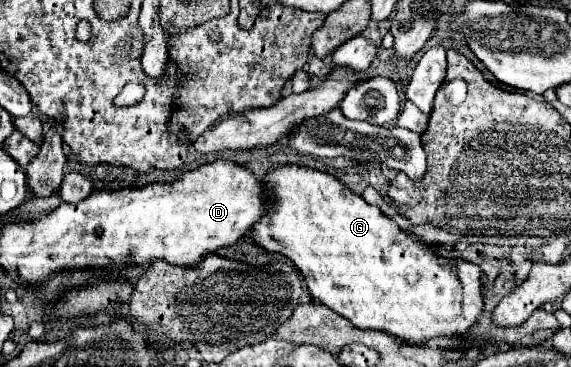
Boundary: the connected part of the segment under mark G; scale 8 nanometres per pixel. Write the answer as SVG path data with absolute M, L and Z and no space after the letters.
M292 163L292 165L278 165L278 167L274 167L270 171L268 179L264 181L264 193L266 193L266 201L268 201L268 211L266 211L266 215L258 223L254 223L254 227L250 231L250 239L258 247L264 247L266 251L280 253L280 255L288 257L300 269L300 273L304 275L304 281L306 281L308 289L310 289L310 295L314 297L314 301L320 301L322 305L330 307L338 315L350 319L350 323L356 325L358 329L384 331L384 333L394 335L394 337L398 337L402 341L408 341L408 343L420 343L424 339L438 339L438 337L454 339L454 337L460 337L462 333L466 333L466 329L470 329L476 323L478 315L482 313L482 273L480 273L480 269L474 263L440 257L436 253L438 251L436 245L424 245L414 235L408 235L408 233L400 231L398 225L390 217L384 217L382 211L376 205L368 205L360 195L350 191L340 179L336 179L336 177L332 177L328 173L310 169L310 167L296 165L296 163Z

